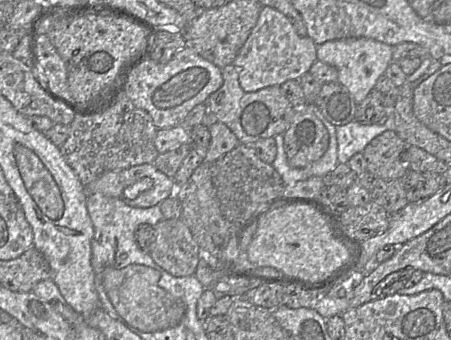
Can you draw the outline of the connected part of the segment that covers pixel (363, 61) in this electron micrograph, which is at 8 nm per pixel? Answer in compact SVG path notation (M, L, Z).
M369 38L332 40L317 46L317 60L337 69L337 81L349 91L357 104L374 90L378 78L385 74L393 61L392 53L392 46Z

